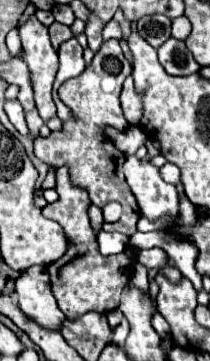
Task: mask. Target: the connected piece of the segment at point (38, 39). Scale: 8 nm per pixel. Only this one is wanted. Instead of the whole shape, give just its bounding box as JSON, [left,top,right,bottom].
[18,18,58,122]

